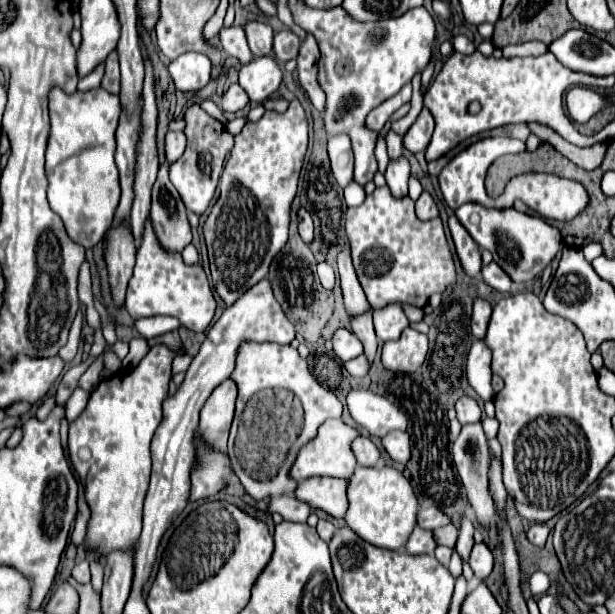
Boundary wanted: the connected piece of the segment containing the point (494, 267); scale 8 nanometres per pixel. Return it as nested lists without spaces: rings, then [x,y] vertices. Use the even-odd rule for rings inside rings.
[[[491,261],[489,265],[483,265],[481,275],[483,275],[483,281],[485,281],[487,285],[491,285],[493,289],[497,289],[497,291],[501,291],[501,293],[505,293],[505,291],[511,289],[511,283],[513,283],[513,281],[505,275],[505,271],[503,271],[495,261]]]

